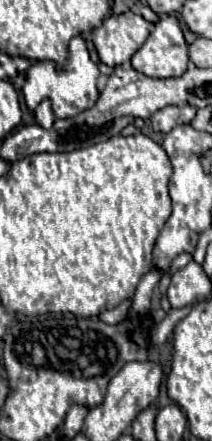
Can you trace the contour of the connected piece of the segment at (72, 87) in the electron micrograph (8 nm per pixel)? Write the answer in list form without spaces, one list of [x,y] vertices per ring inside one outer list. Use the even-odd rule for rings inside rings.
[[[74,36],[70,40],[70,46],[68,46],[68,62],[66,64],[56,64],[56,62],[34,62],[28,70],[26,70],[26,82],[24,82],[24,98],[26,98],[26,106],[30,110],[30,114],[34,116],[34,110],[36,106],[50,98],[52,102],[52,112],[56,118],[70,118],[70,116],[76,116],[78,112],[86,110],[86,108],[92,108],[98,100],[98,86],[96,86],[96,80],[100,76],[100,70],[98,66],[90,60],[88,56],[88,50],[86,50],[86,44],[80,36]]]

